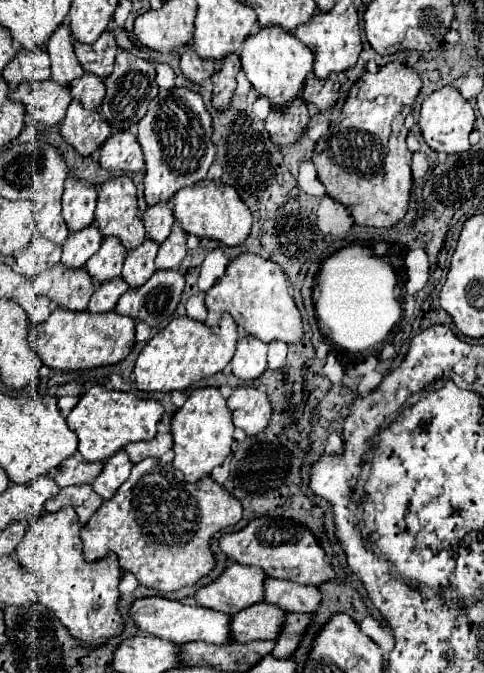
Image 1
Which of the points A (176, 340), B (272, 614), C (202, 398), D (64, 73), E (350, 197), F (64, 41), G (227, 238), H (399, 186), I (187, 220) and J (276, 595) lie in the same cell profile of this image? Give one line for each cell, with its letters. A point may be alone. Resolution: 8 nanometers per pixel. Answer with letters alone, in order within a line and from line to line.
A
B
C
D F
E H
G I
J

